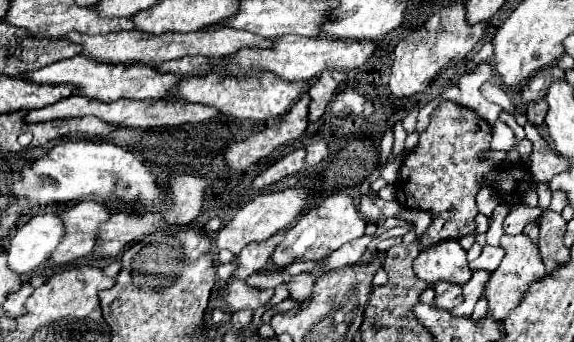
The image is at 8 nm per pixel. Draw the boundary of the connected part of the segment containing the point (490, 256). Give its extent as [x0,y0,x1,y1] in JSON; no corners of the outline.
[469,244,505,272]

